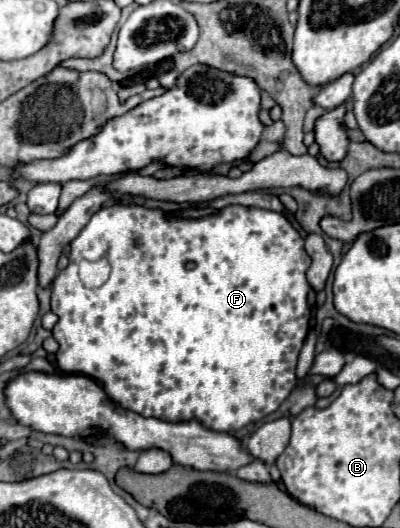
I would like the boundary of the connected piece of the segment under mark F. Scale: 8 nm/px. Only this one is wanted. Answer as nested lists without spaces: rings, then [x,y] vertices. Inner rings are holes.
[[[140,203],[130,205],[106,205],[92,219],[86,227],[78,233],[78,237],[70,243],[70,265],[58,273],[52,283],[52,311],[60,317],[56,327],[52,329],[54,339],[60,343],[56,353],[58,367],[66,373],[80,373],[88,375],[98,381],[112,401],[120,403],[124,409],[140,413],[142,417],[156,417],[170,423],[180,421],[200,421],[206,429],[212,431],[236,431],[248,423],[258,423],[270,417],[292,393],[296,387],[296,361],[304,339],[308,335],[308,293],[310,285],[306,281],[306,271],[310,265],[310,257],[304,251],[304,239],[292,227],[292,223],[276,211],[258,209],[258,207],[244,207],[244,205],[228,205],[218,209],[206,217],[178,217],[166,213],[162,209],[148,209]],[[106,257],[110,263],[110,277],[100,289],[86,289],[78,279],[78,263],[80,259],[100,259]],[[184,263],[194,263],[194,269],[186,269]]]

